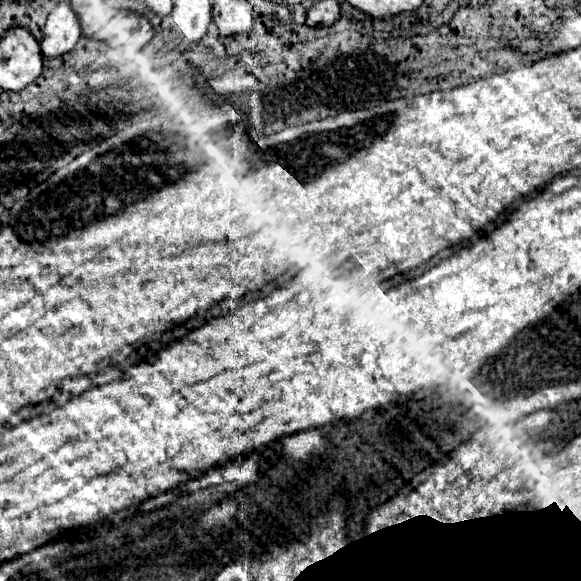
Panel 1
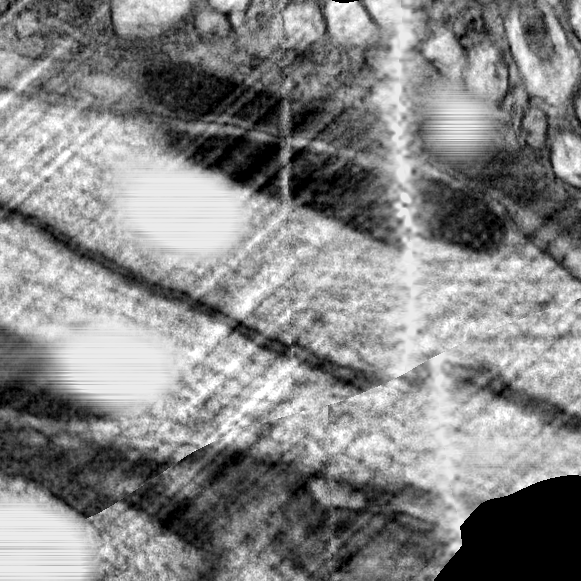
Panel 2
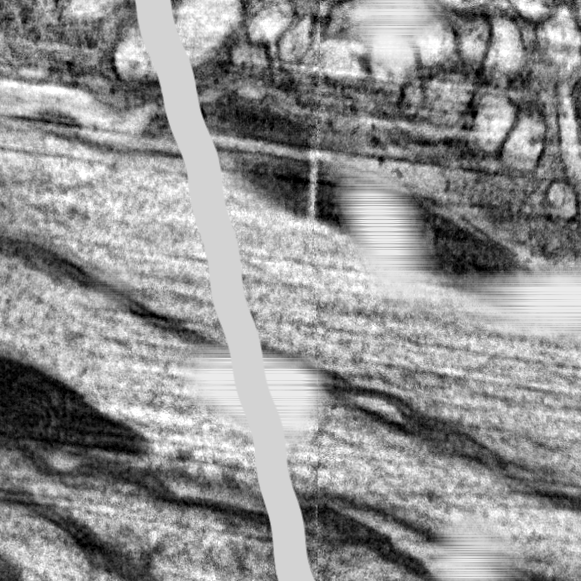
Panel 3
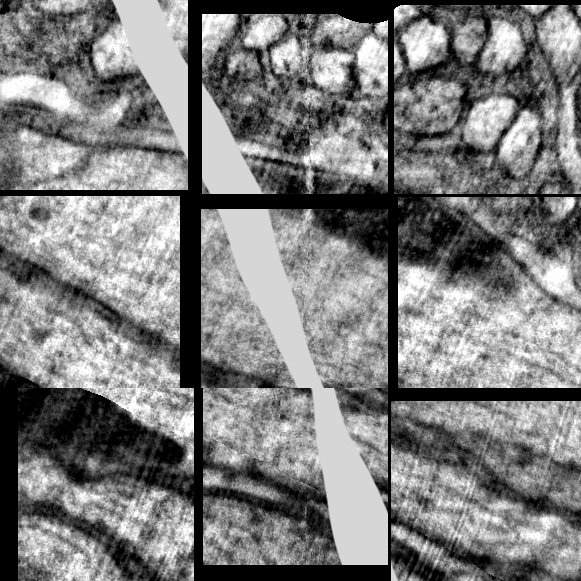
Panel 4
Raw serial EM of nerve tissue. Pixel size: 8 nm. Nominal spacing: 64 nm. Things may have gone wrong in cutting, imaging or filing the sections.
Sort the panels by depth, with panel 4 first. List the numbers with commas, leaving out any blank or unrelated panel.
4, 3, 2, 1

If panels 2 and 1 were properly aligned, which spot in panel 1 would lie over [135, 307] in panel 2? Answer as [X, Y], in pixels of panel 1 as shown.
[420, 295]

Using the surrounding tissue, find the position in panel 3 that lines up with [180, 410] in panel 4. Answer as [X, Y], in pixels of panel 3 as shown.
[183, 414]

